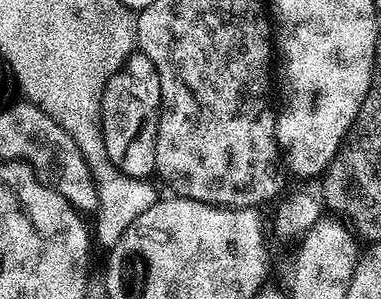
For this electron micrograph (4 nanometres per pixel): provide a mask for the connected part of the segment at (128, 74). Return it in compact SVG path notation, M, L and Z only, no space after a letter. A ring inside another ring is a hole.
M135 53L110 78L108 85L104 85L102 98L104 149L108 149L112 165L128 177L149 180L155 174L158 115L161 111L162 94L156 65L152 65L146 55Z

